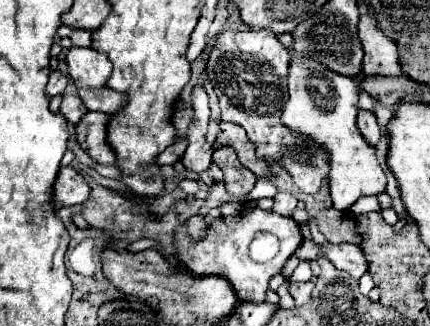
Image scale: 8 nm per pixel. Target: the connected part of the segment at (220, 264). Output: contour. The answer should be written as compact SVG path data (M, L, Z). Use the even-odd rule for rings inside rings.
M259 207L239 213L239 215L229 215L229 217L219 217L211 225L207 225L205 235L199 239L193 239L187 233L187 223L183 223L175 231L175 251L177 251L177 261L183 265L185 271L189 271L193 277L205 277L205 275L221 275L229 279L235 295L239 301L251 301L251 303L263 303L265 301L265 291L269 287L269 279L277 273L281 273L285 261L299 249L303 243L303 235L299 229L299 223L293 217L283 217L275 211L263 211ZM259 231L269 231L275 233L281 241L281 249L275 259L269 263L255 263L249 257L249 243L253 241L255 233Z

